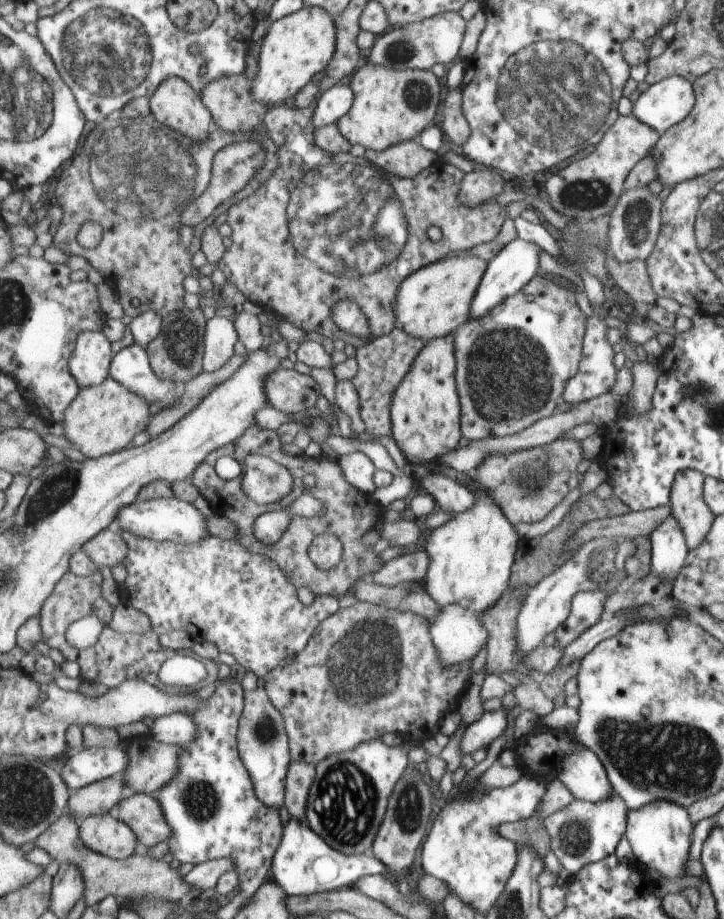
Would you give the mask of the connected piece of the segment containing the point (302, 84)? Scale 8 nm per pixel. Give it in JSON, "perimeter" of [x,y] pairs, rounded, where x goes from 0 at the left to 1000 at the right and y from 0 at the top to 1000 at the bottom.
{"perimeter":[[[423,5],[410,14],[377,24],[360,48],[358,78],[349,89],[349,103],[373,115],[412,107],[436,81],[450,78],[465,58],[465,20],[446,7]]]}

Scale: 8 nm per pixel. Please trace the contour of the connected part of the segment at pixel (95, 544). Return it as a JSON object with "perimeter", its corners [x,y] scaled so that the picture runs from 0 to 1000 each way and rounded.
{"perimeter":[[[160,573],[141,578],[127,589],[120,590],[115,597],[123,603],[126,613],[134,613],[141,618],[171,614],[178,604],[173,582]]]}

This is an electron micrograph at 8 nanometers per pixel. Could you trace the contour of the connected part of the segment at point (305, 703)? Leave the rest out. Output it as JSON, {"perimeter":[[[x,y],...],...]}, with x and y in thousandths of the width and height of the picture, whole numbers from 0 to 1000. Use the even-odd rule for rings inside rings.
{"perimeter":[[[494,654],[486,661],[470,663],[467,668],[452,672],[443,683],[432,692],[432,696],[427,699],[423,707],[419,707],[405,718],[401,724],[387,724],[378,728],[367,739],[367,749],[378,763],[378,766],[392,776],[396,786],[396,795],[402,801],[402,819],[405,825],[412,829],[427,829],[441,831],[452,825],[459,825],[463,820],[482,819],[493,814],[500,806],[514,806],[517,804],[546,797],[554,800],[559,805],[572,805],[576,807],[595,805],[608,794],[608,783],[613,781],[616,775],[622,775],[624,770],[631,770],[633,757],[638,755],[646,738],[649,738],[649,726],[652,719],[638,719],[637,724],[623,727],[622,724],[612,724],[609,714],[604,708],[604,704],[598,700],[598,693],[594,688],[594,676],[583,669],[572,668],[566,665],[552,665],[535,661],[533,658],[518,658],[517,656]]]}

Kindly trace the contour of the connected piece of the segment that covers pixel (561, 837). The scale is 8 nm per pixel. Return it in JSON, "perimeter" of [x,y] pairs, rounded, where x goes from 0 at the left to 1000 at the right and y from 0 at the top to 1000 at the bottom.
{"perimeter":[[[845,862],[834,871],[823,873],[794,868],[760,888],[756,898],[761,902],[761,924],[783,953],[793,952],[805,942],[826,938],[849,927],[856,913],[863,910],[866,882],[865,874]]]}

